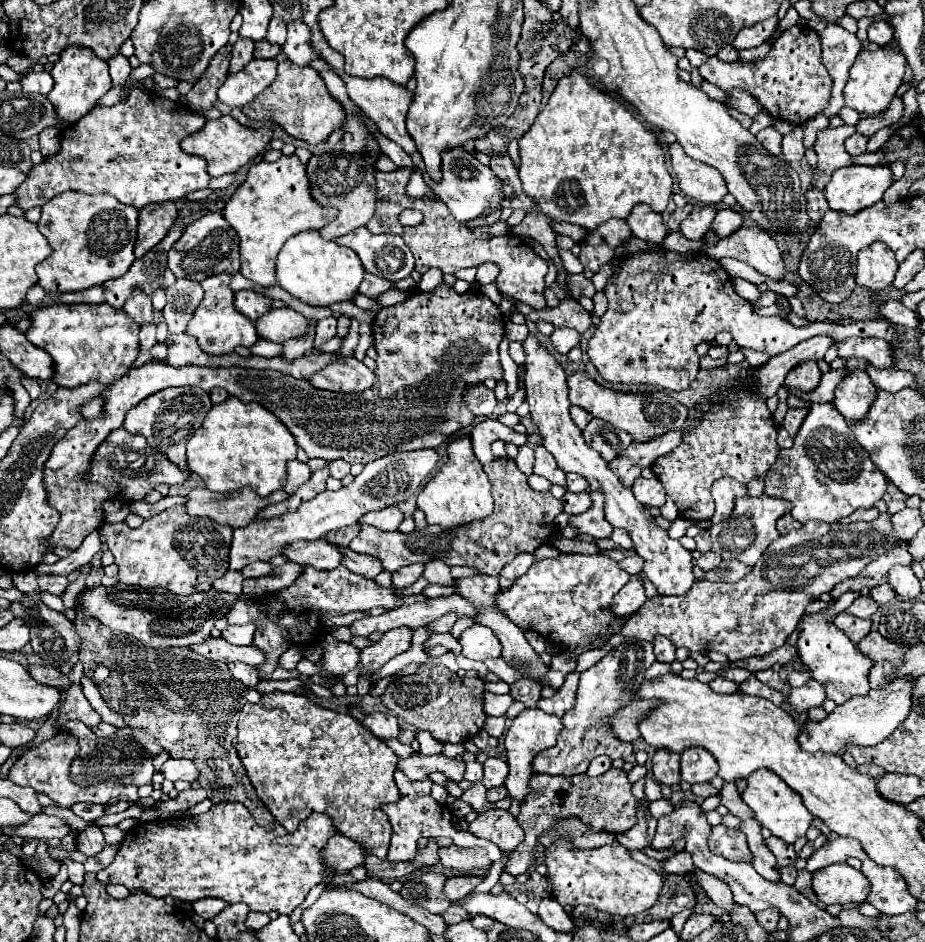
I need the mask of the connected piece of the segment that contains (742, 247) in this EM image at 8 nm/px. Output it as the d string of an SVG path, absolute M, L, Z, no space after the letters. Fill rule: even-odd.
M740 227L730 237L720 239L716 245L704 249L704 255L718 259L740 259L754 267L758 273L768 275L772 281L782 281L784 277L784 263L776 241L760 227Z

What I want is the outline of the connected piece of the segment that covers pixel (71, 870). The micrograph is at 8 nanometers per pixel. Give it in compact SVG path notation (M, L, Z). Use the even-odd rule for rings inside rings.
M66 861L66 865L68 865L68 879L70 879L74 885L82 885L82 883L84 883L84 867L82 867L82 863Z

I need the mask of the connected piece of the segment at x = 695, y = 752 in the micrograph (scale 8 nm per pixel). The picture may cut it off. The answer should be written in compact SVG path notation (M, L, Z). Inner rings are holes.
M690 747L682 751L680 775L690 785L710 783L718 775L718 763L708 751L702 751L700 747Z

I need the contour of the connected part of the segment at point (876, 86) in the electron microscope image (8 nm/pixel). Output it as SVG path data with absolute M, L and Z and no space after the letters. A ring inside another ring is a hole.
M880 47L876 51L862 49L850 69L850 77L844 87L844 103L848 107L856 109L864 117L886 111L888 105L892 103L892 99L896 97L898 87L902 85L904 71L906 71L906 57L900 51L896 51L892 47Z

